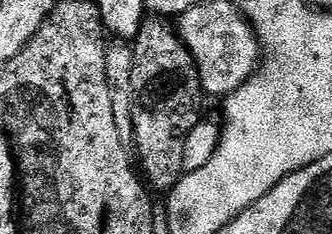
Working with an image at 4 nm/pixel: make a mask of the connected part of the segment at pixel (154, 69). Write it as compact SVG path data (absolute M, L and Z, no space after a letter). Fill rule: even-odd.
M145 19L131 44L135 157L141 160L139 169L144 180L150 186L153 184L157 189L169 191L185 173L183 145L202 116L203 90L197 64L193 62L189 48L182 43L178 30L165 19Z

